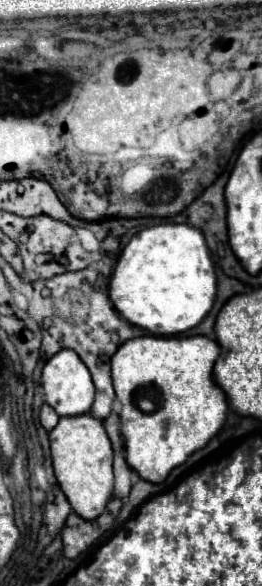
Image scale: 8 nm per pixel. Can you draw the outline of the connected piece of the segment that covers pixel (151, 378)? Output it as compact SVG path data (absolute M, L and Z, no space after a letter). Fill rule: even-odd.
M142 335L126 341L112 359L112 379L116 399L120 401L120 425L126 443L128 465L150 483L162 483L172 469L182 465L194 451L202 449L222 427L226 419L226 397L212 379L212 367L220 347L204 335L194 337L154 337Z

